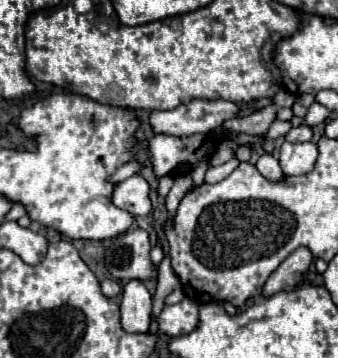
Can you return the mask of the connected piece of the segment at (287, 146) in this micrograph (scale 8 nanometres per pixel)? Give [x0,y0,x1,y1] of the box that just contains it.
[279,142,319,176]

